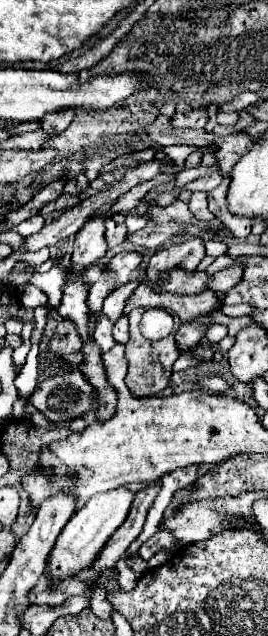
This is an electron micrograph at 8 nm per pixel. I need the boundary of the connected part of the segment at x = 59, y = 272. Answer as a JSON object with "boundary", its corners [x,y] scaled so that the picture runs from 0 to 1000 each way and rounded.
{"boundary":[[[209,415],[194,425],[164,431],[127,428],[127,434],[112,437],[112,447],[164,456],[172,465],[187,469],[187,481],[209,484],[216,472],[231,469],[231,440],[246,440],[246,421],[231,415]]]}

